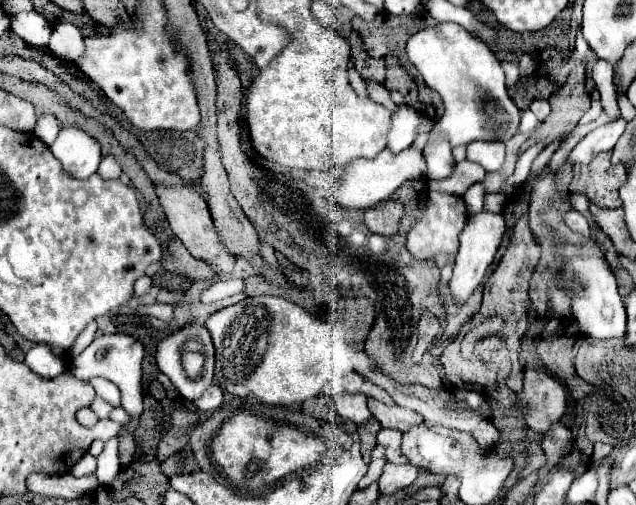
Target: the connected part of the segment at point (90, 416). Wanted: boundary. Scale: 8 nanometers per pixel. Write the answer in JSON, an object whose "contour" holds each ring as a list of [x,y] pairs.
{"contour":[[[80,408],[80,410],[76,412],[76,420],[78,420],[82,426],[88,426],[88,428],[98,422],[96,414],[94,414],[90,408]]]}

